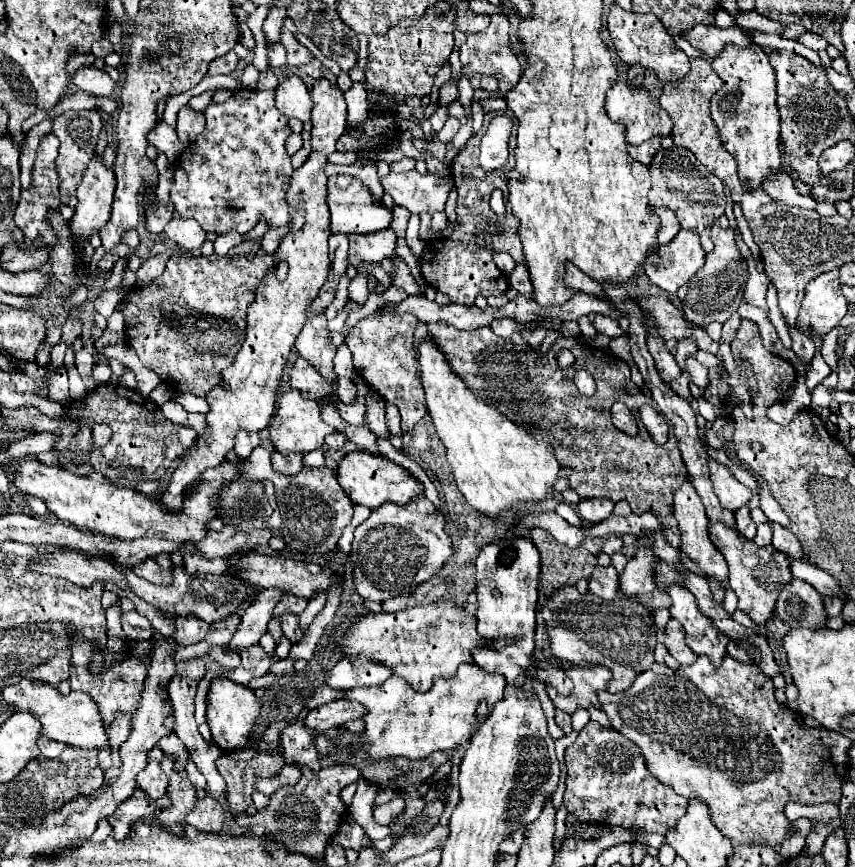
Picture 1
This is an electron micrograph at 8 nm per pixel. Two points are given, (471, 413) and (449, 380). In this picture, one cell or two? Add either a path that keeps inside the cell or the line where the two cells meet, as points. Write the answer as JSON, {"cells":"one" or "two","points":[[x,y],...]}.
{"cells":"one","points":[[459,395]]}

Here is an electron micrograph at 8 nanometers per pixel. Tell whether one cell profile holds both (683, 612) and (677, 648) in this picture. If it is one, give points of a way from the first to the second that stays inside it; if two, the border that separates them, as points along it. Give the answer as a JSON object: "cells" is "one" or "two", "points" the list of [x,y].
{"cells":"two","points":[[672,617],[682,624],[688,648],[699,657]]}

